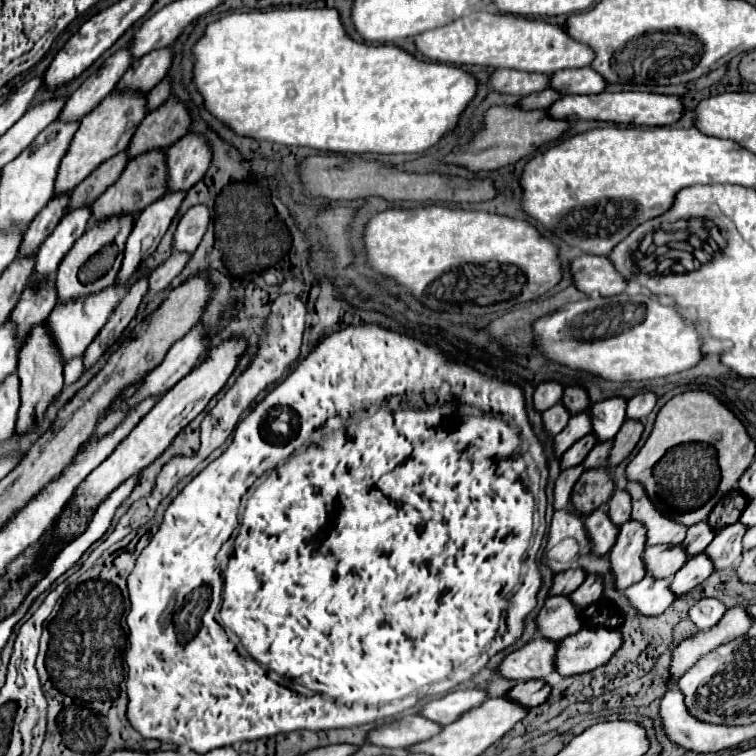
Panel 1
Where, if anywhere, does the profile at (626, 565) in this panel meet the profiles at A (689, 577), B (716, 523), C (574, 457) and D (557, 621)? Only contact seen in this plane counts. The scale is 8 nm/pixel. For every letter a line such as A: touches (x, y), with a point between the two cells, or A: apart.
A: apart
B: apart
C: apart
D: apart

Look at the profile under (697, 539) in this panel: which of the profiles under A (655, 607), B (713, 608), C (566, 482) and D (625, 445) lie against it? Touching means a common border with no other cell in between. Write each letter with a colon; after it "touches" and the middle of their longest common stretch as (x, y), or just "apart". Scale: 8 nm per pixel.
A: apart
B: apart
C: apart
D: apart

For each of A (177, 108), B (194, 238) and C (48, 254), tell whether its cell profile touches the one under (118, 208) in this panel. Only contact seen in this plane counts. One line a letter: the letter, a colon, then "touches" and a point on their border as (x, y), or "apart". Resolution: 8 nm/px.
A: touches (146, 151)
B: apart
C: touches (90, 214)

